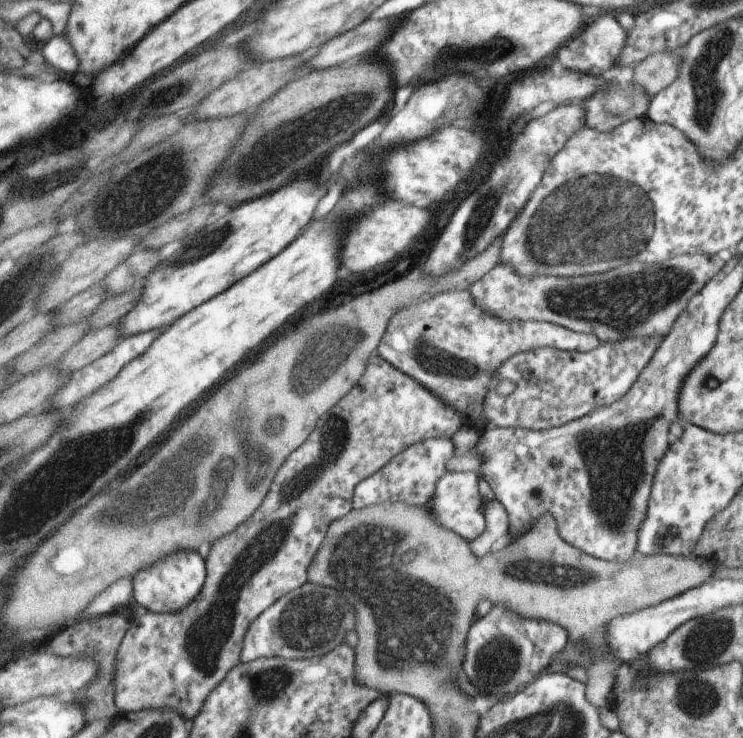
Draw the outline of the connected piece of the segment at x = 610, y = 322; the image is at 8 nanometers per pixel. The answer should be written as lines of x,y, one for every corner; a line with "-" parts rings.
677,255
661,263
631,261
631,264
621,265
607,272
588,275
541,275
531,278
515,272
507,263
497,263
466,289
479,309
498,317
500,321
547,321
575,332
595,335
601,343
615,343
627,337
647,335
662,340
677,316
685,310
691,297
722,270
723,264
725,261
716,256

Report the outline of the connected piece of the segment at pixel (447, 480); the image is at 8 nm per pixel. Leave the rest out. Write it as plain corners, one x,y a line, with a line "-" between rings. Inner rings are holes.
472,471
445,472
435,486
435,492
425,503
430,512
435,514
434,520
444,529
457,533
463,543
477,538
484,531
484,504
477,491
478,474

